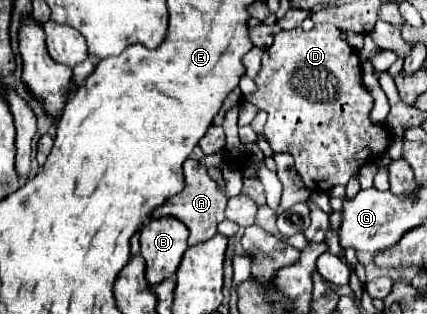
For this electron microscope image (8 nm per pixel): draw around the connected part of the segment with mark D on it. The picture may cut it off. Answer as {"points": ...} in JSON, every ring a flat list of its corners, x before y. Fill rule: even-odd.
{"points":[[316,24,312,30,286,30,274,38,274,44,264,50,262,68,258,72,256,92,244,96,268,114,264,136,274,152,288,152,294,156,294,166,308,190,328,192,336,184,348,184,350,176,364,164,376,162,388,148,390,136,384,124,374,124,368,118,372,96,362,90,360,62,354,50,340,40,340,30,334,24]]}

